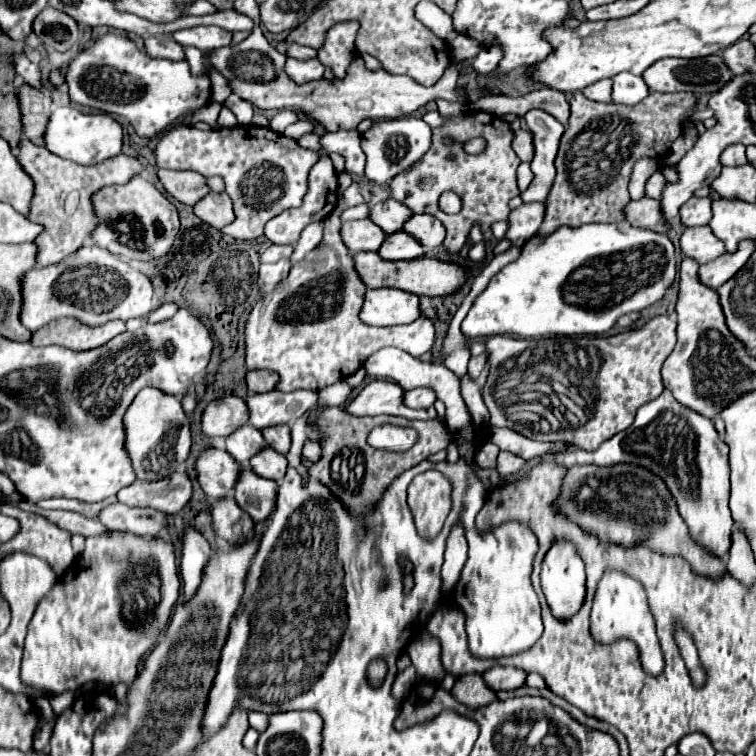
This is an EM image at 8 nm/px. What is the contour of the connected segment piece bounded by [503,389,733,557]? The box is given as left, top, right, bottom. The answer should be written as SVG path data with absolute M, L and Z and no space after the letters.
M665 389L657 399L643 405L635 421L629 429L617 433L609 441L605 441L597 451L583 451L577 447L563 449L559 453L551 453L545 457L535 457L525 463L519 471L503 477L503 485L511 485L521 481L535 465L543 461L553 461L565 469L573 465L617 465L617 463L633 463L641 465L655 475L663 477L667 487L671 489L679 513L689 525L693 539L703 545L709 553L723 557L731 547L731 529L733 519L729 511L729 463L727 463L727 445L719 437L711 419L679 405L671 391Z

